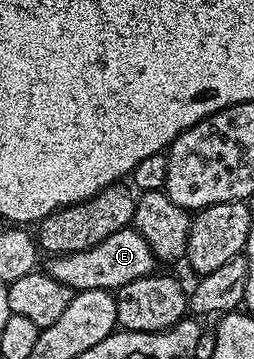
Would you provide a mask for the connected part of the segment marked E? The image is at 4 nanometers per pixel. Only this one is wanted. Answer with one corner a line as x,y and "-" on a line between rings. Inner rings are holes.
132,225
125,226
119,232
111,232
107,240
95,244
91,248
83,248
83,252
71,252
70,254
58,254
48,259
49,263
44,263
44,273
51,275
59,284
67,284
74,292
78,290
108,290
116,292
123,288
123,284
131,284
131,280
139,280
143,276
154,273
158,269
159,263
156,256
151,252
147,240
139,236
139,232
133,229

